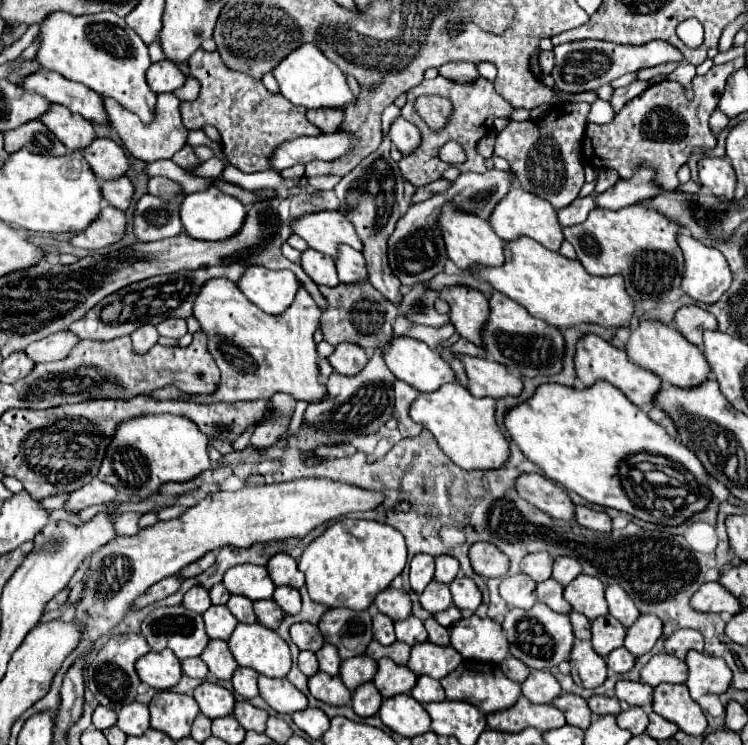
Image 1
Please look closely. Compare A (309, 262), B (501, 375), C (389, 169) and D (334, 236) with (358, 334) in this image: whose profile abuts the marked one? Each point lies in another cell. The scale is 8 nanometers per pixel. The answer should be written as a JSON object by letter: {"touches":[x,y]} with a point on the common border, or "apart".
{"A":{"touches":[329,285]},"B":"apart","C":{"touches":[381,293]},"D":"apart"}

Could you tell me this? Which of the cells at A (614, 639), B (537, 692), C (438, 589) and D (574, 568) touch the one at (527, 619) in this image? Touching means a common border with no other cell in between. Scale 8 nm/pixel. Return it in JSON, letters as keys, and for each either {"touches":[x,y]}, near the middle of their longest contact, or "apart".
{"A":"apart","B":{"touches":[540,669]},"C":"apart","D":"apart"}

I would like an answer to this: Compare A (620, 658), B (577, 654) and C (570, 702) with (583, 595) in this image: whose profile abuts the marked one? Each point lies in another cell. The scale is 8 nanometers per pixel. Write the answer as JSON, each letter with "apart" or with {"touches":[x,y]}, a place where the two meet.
{"A":"apart","B":"apart","C":"apart"}

